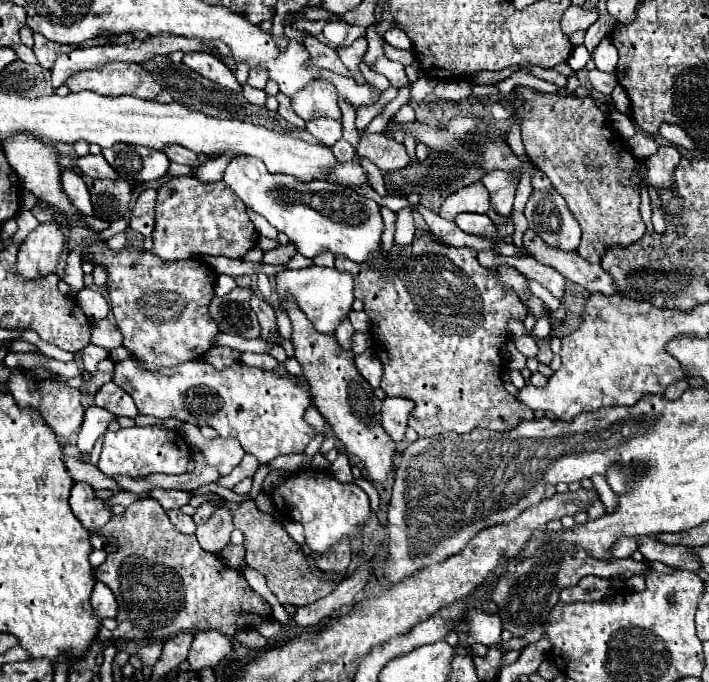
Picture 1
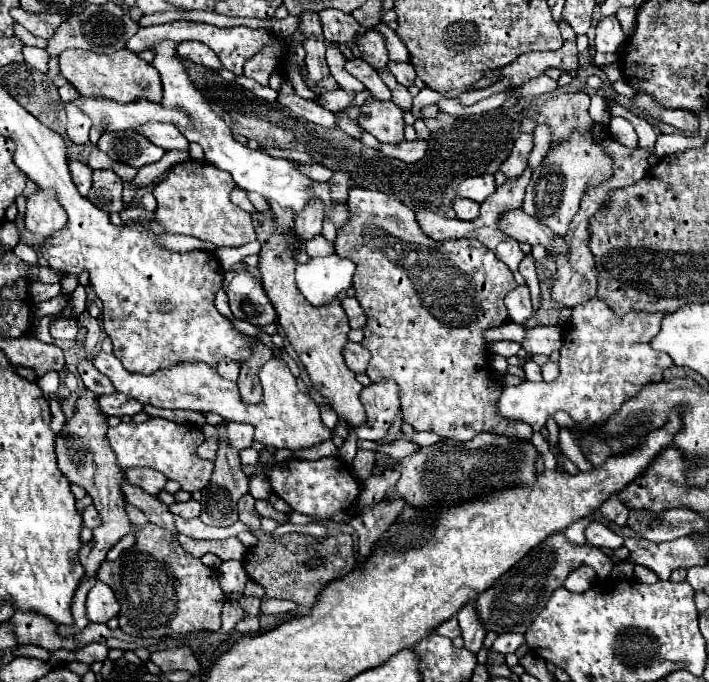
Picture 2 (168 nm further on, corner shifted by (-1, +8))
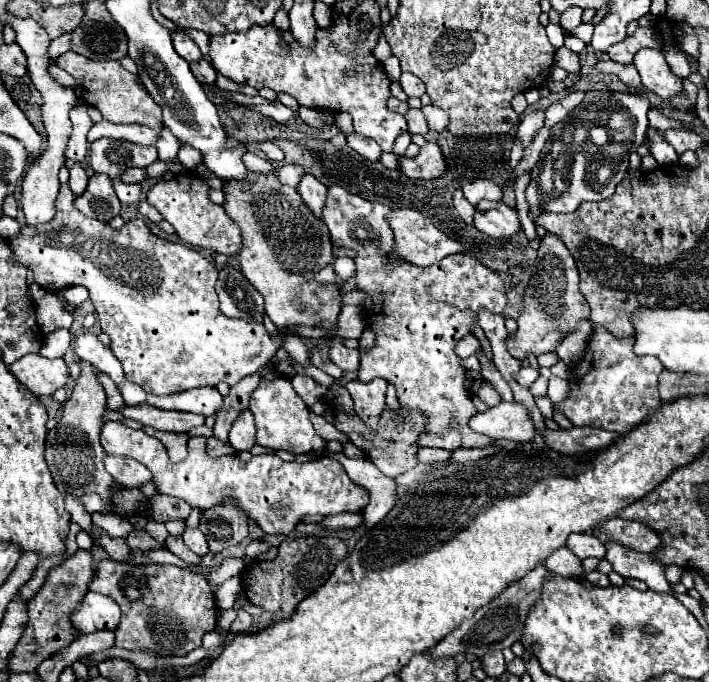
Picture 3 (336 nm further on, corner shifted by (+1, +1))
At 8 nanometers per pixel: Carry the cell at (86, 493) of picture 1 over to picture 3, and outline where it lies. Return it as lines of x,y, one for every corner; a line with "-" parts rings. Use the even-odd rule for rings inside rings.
92,524
92,530
90,530
90,536
96,536
96,538
98,538
98,544
110,554
112,560
118,560
118,562
128,560
130,548
126,546
126,542
124,542
122,538
112,538
112,536
108,536
102,528
98,528
98,526
94,526
94,524

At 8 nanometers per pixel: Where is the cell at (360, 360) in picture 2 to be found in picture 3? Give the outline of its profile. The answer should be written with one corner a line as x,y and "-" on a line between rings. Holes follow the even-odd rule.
336,340
332,342
332,348
330,348
330,360
344,372
358,372
360,354
358,350
350,350
340,340

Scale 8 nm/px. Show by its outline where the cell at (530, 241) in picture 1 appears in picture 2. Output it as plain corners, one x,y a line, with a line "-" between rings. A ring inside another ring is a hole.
522,209
506,211
498,219
498,227
502,233
510,235
518,243
530,243
530,245
544,245
548,251
560,251
566,253
566,245
562,245
562,239
556,237
546,225
542,225
536,217
526,215

